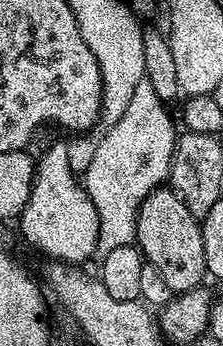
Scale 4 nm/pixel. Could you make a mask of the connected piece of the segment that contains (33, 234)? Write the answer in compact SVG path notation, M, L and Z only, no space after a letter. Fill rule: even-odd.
M67 144L64 145L52 145L41 157L38 157L36 174L32 180L32 194L24 205L24 210L20 212L18 224L20 224L20 233L24 236L25 243L41 249L44 253L49 253L49 258L69 263L84 263L88 256L96 253L98 211L94 207L90 195L84 189L77 170L76 173L72 170L72 165L68 162L70 149Z

